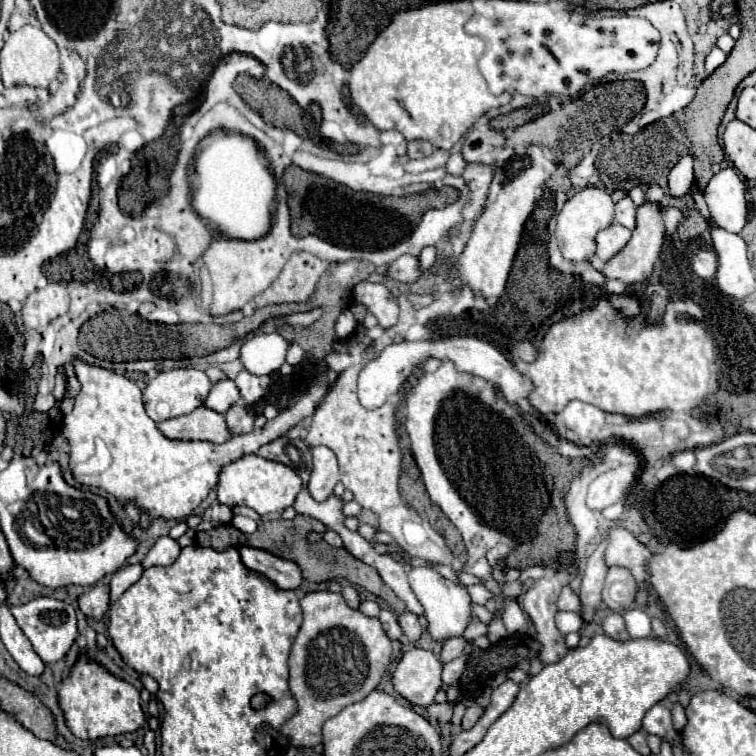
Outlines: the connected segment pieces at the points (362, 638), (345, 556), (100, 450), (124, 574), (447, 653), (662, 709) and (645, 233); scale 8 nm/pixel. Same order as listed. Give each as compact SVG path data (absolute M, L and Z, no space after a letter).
M328 590L312 592L300 598L300 606L304 620L288 660L290 690L298 702L298 714L282 726L282 732L290 738L290 744L312 748L322 742L322 726L326 720L376 690L390 662L392 642L378 618L350 608L342 594Z
M298 514L294 520L284 520L284 518L276 518L276 520L262 520L258 524L258 530L254 534L242 534L240 530L236 530L232 524L222 524L222 526L216 526L216 528L210 528L208 532L200 530L196 532L196 542L200 546L210 546L214 550L228 550L230 546L252 546L252 548L260 548L260 550L268 550L272 552L274 556L280 556L280 558L288 558L292 562L296 562L302 570L302 578L308 580L308 582L324 582L324 580L332 580L332 578L344 578L348 580L350 584L356 584L356 586L362 586L364 590L368 590L370 594L378 596L380 600L384 600L392 612L398 616L406 610L406 604L382 582L380 574L370 568L368 564L362 564L358 558L354 558L348 550L344 548L336 548L336 546L330 546L326 542L308 542L308 532L324 532L326 526L320 524L318 520L310 518L310 516L304 516L304 514Z
M82 360L74 362L74 370L82 390L76 396L74 410L64 418L62 428L62 436L70 444L70 468L74 478L84 486L108 490L120 502L134 500L136 506L144 506L150 516L166 520L180 520L188 516L218 484L218 474L224 466L256 452L260 446L280 438L296 424L308 420L322 404L322 398L330 394L332 386L328 372L322 372L312 384L306 386L292 408L280 410L280 414L266 422L264 428L254 428L250 434L232 436L222 444L212 444L164 438L142 406L140 388L126 376L90 366Z
M128 564L128 566L124 566L124 568L120 568L116 574L114 574L114 578L110 580L110 600L112 602L116 602L122 594L124 594L124 590L128 588L128 586L132 586L140 576L142 576L142 566L140 564Z
M448 638L448 640L444 642L444 646L442 646L442 656L440 656L440 660L446 664L446 662L458 658L458 656L464 652L466 646L468 646L466 638Z
M656 704L648 710L648 714L644 716L644 722L642 722L642 728L650 734L656 734L660 736L662 740L674 744L678 740L678 732L674 730L674 724L672 724L672 716L670 716L670 710L662 704Z
M646 200L642 206L636 208L636 228L632 232L630 242L614 258L610 258L610 262L606 262L606 266L602 268L602 274L606 278L618 278L626 284L638 284L638 282L648 280L654 270L654 264L660 260L664 238L666 238L664 210L660 204Z

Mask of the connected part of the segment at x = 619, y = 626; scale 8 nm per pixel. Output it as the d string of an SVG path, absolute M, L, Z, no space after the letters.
M612 612L612 619L607 615L606 619L602 622L602 628L607 636L616 638L616 640L626 640L628 638L628 632L626 632L626 624L624 624L624 618L622 614L616 614Z

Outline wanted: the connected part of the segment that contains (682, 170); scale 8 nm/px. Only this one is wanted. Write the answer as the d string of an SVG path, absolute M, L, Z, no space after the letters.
M682 156L676 166L670 170L668 174L668 184L670 184L670 194L672 196L682 196L686 192L690 192L694 182L694 174L692 174L692 158L690 156Z

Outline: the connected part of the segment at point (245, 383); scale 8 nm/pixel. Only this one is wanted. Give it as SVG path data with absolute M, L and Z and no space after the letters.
M246 370L238 372L238 376L236 376L236 386L238 386L242 398L244 398L248 404L258 402L258 400L264 396L268 384L270 384L270 376L252 376L252 374L246 372Z

